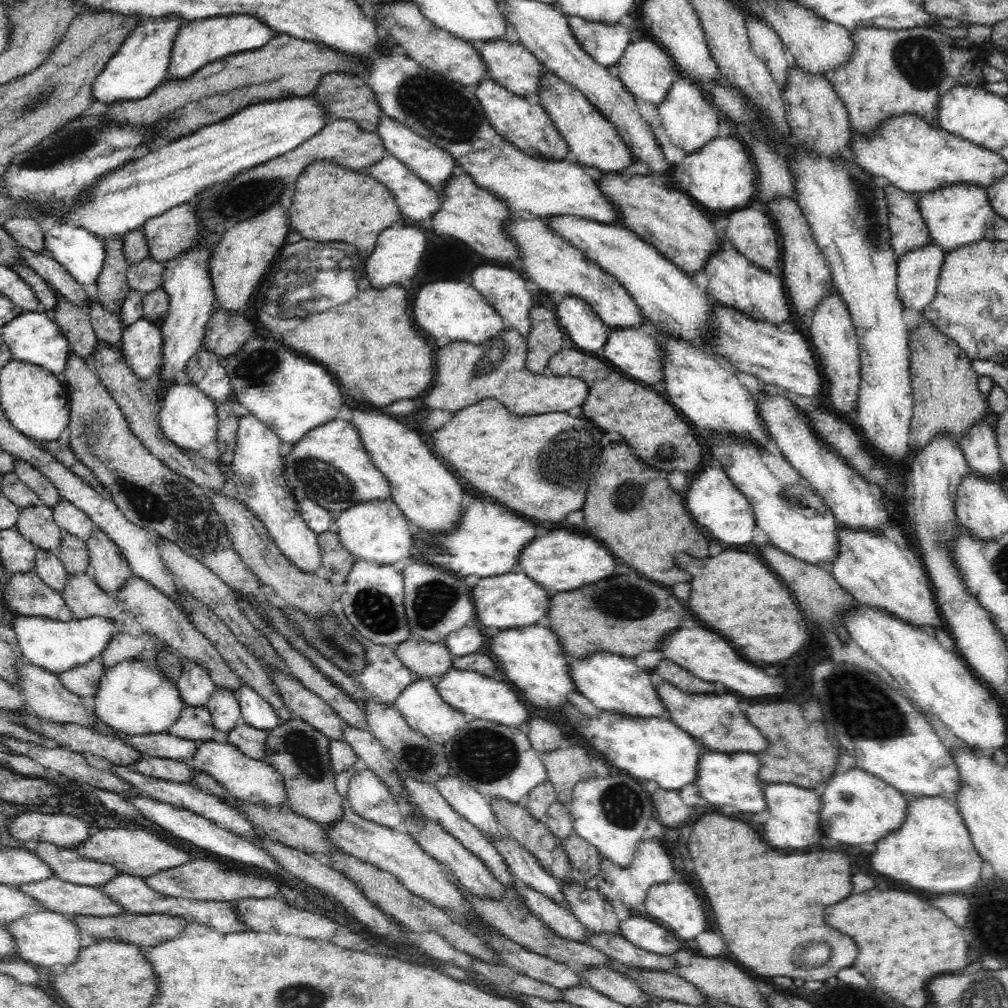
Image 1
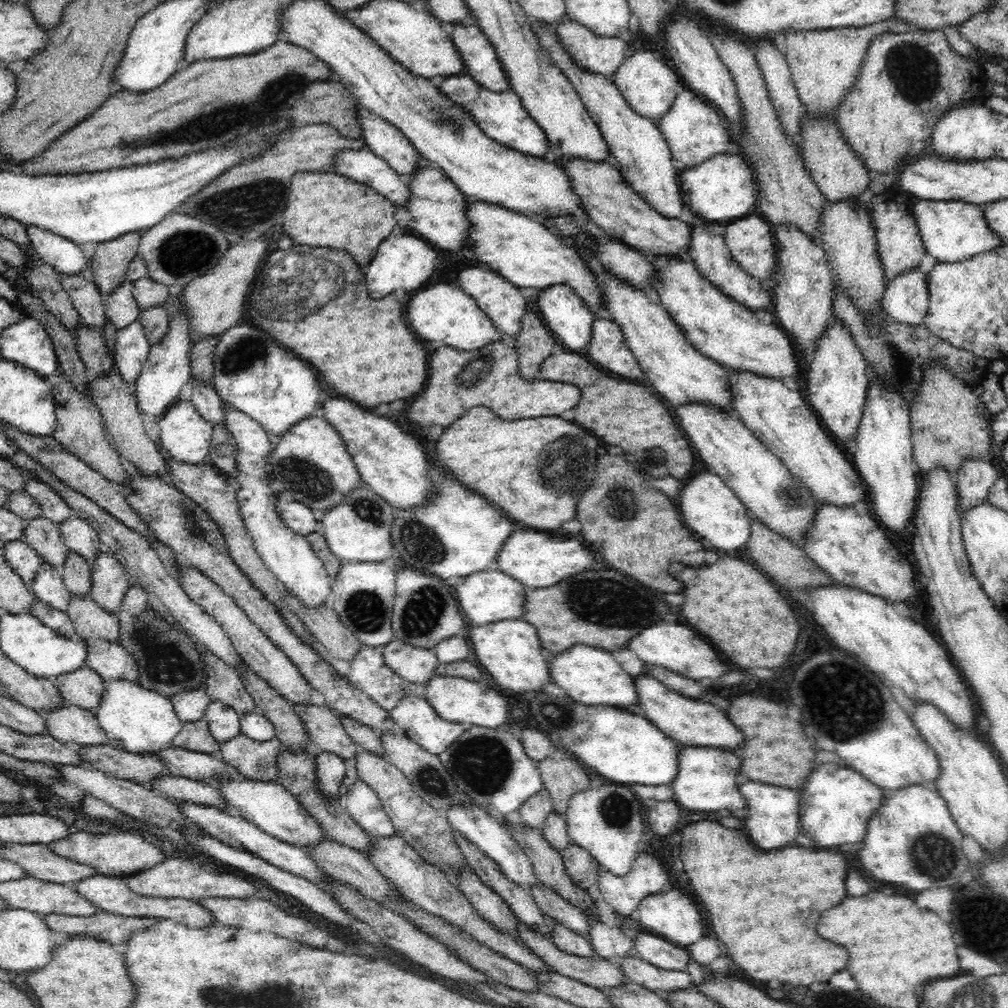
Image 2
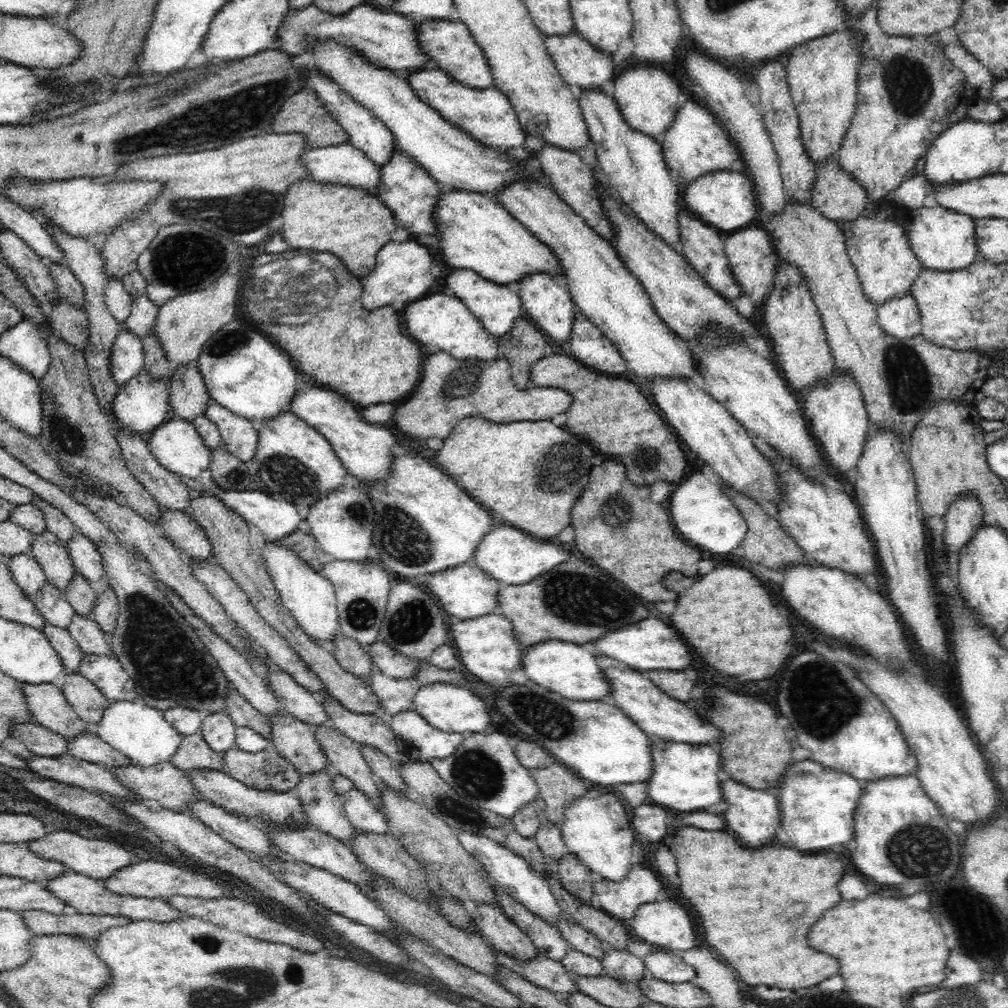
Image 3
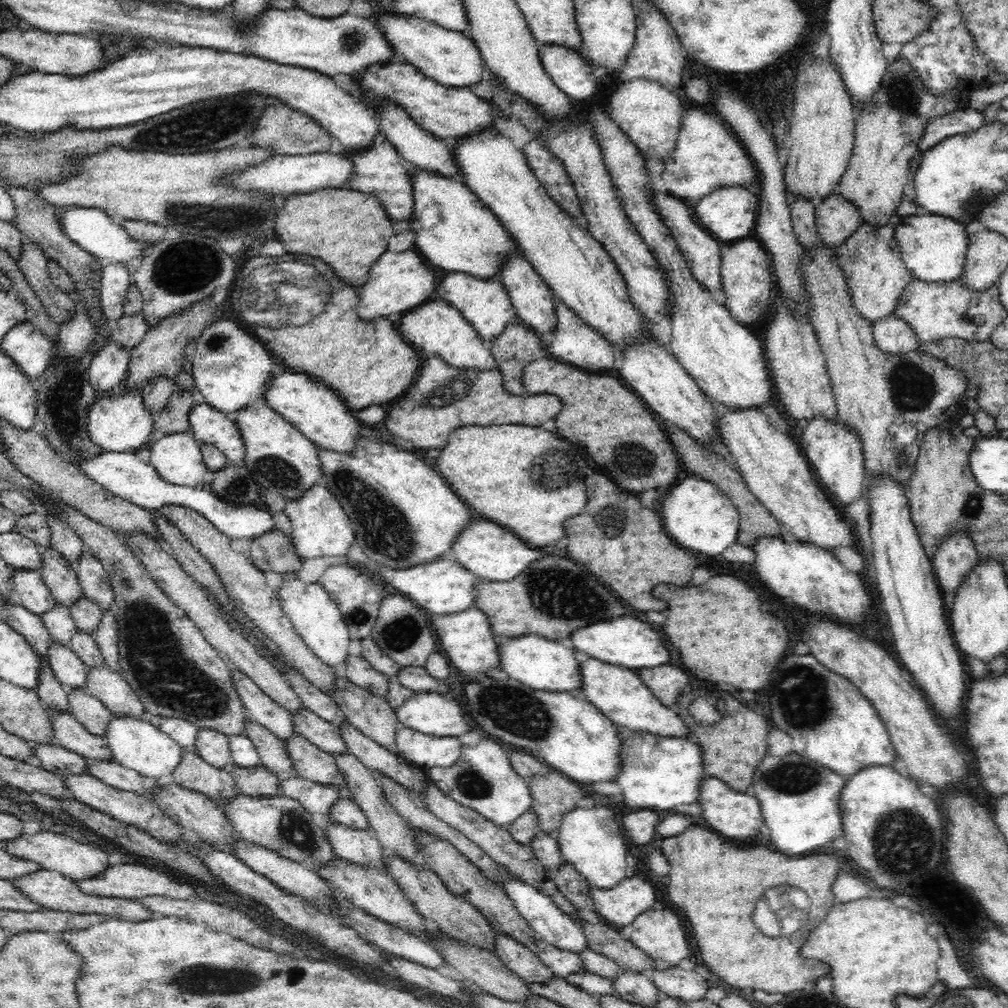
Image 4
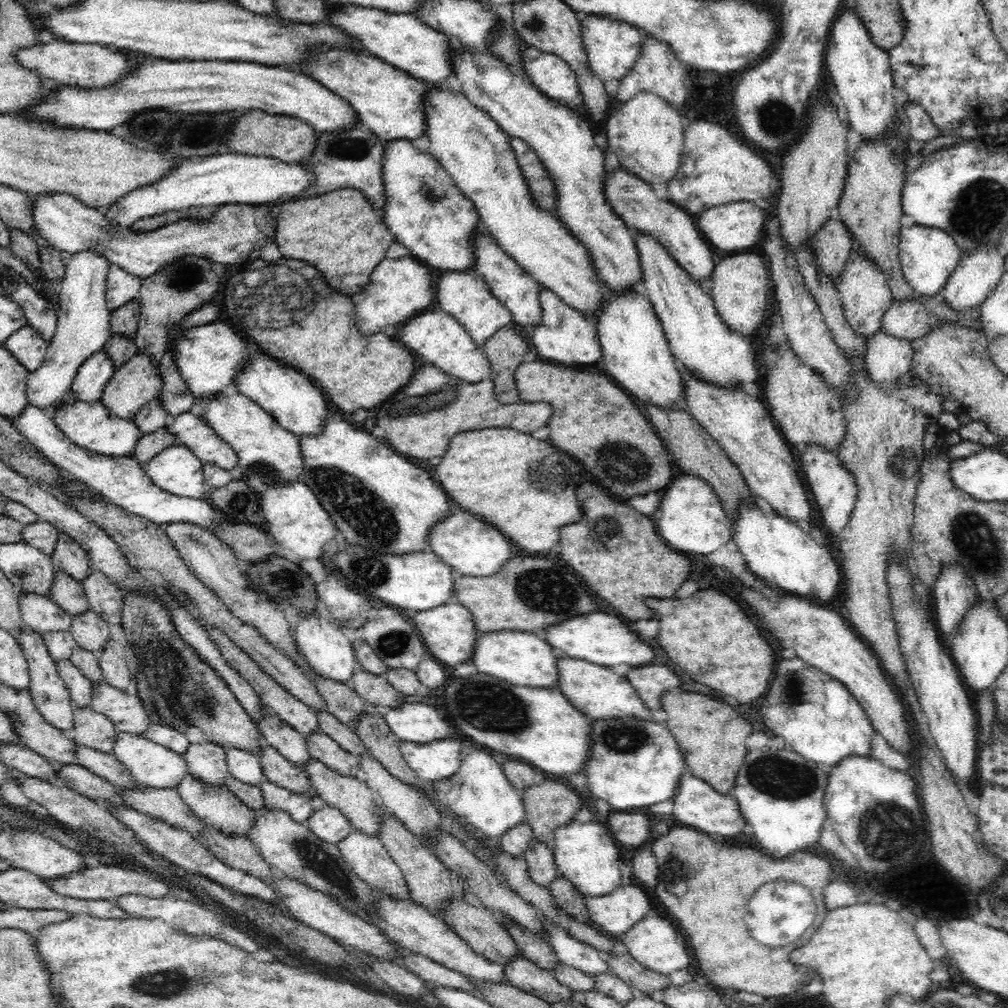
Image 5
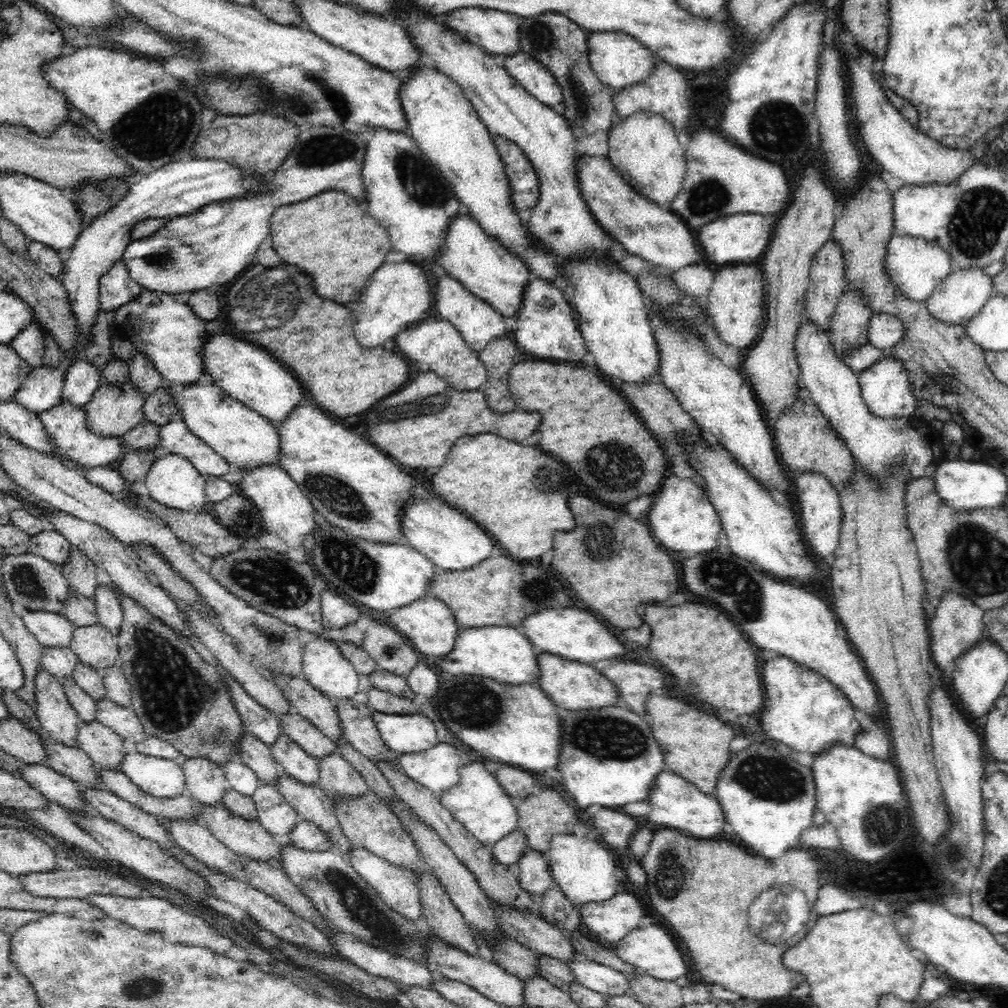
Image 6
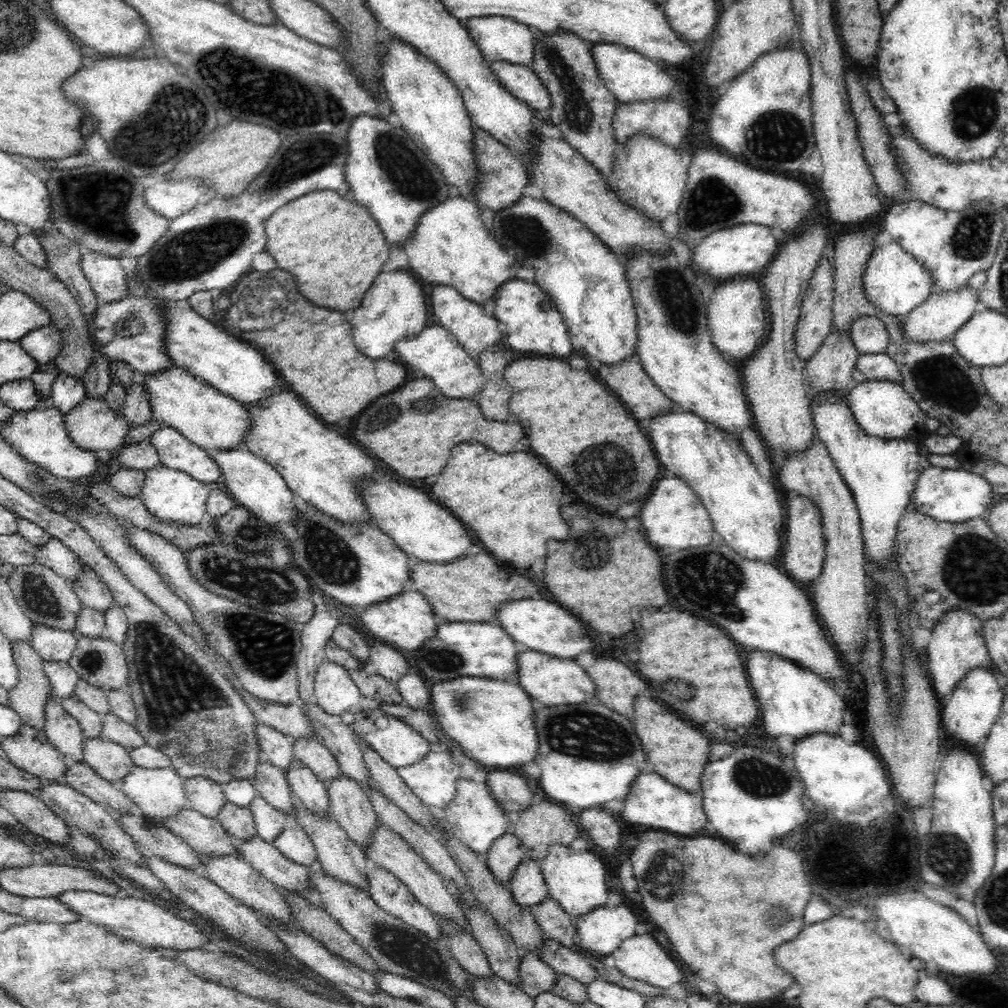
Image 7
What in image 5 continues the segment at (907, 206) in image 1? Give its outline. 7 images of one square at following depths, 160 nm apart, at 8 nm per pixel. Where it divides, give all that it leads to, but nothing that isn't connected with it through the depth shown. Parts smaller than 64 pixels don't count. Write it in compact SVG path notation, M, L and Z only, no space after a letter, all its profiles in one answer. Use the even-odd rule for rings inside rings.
M854 246L849 251L845 266L835 285L839 290L844 316L857 335L867 339L877 334L881 330L884 313L894 302L894 295L892 295L890 289L889 274L883 268L880 268L875 260L871 260L860 246Z

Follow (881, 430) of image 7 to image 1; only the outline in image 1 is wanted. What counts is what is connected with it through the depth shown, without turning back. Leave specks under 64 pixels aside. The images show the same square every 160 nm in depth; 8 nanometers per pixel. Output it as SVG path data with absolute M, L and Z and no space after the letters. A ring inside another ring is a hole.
M928 243L898 258L897 290L904 308L922 312L932 302L946 256L939 244Z

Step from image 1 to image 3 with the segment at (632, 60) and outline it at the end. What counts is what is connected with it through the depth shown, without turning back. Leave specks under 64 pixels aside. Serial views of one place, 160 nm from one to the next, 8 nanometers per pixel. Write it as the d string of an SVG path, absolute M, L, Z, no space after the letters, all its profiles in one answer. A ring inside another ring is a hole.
M640 63L631 69L625 69L615 80L615 101L627 123L635 130L643 131L654 139L661 139L673 122L677 108L688 100L688 96L676 86L676 82L652 63Z

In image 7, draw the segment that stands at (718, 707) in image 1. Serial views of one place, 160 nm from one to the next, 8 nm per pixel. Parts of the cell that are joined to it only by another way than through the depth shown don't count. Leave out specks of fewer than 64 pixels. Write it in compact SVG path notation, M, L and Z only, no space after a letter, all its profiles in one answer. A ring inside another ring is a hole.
M538 651L518 652L519 683L524 691L528 692L534 702L546 704L546 706L583 705L584 702L596 700L599 696L599 688L588 677L586 662L574 662L574 660L562 660Z

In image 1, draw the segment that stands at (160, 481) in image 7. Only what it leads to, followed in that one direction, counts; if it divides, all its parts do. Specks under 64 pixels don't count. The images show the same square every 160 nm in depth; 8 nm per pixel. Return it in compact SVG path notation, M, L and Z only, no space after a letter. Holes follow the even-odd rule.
M170 383L161 393L159 425L164 436L182 450L200 450L217 437L219 418L217 406L210 395L206 395L194 383Z

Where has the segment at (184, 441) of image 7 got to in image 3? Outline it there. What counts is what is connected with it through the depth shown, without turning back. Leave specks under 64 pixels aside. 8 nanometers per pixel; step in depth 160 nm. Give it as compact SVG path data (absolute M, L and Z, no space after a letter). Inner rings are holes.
M214 402L205 408L203 415L210 422L216 423L221 440L230 454L247 464L250 458L254 458L259 444L259 433L249 419Z

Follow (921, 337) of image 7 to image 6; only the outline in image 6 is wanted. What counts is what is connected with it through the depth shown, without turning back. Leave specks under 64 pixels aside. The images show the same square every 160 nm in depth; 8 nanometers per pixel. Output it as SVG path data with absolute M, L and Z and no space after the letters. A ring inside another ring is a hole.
M972 266L953 271L925 300L925 305L931 314L943 319L943 322L959 323L960 326L965 326L973 316L980 312L989 296L993 294L993 278L986 275L984 266Z

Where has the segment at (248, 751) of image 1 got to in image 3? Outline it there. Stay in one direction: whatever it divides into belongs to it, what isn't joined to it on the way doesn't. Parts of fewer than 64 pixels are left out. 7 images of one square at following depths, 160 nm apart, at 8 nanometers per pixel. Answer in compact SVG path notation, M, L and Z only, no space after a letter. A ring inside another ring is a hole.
M235 747L223 757L226 773L258 790L288 792L300 782L301 776L296 767L280 757L274 748L248 753Z

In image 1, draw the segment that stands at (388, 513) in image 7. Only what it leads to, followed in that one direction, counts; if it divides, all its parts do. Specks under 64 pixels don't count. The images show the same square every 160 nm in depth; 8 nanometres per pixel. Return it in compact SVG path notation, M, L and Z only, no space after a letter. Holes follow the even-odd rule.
M554 528L535 538L520 552L517 570L524 571L524 574L530 575L540 586L546 587L548 593L553 594L606 580L616 572L616 560L594 537Z

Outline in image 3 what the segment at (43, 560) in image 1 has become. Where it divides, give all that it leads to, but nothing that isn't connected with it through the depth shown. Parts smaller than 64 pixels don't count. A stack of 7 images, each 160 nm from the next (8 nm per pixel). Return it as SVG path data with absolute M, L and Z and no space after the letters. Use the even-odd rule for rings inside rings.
M45 582L33 598L35 607L52 626L69 627L75 612L68 602L65 591L52 582Z

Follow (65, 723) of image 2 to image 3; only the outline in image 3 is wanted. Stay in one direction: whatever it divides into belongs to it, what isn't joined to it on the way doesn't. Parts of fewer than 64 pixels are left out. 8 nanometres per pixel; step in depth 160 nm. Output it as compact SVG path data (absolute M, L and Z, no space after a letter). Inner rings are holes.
M82 732L76 738L70 738L69 740L68 755L78 760L92 762L105 769L131 764L129 758L110 747L96 732Z

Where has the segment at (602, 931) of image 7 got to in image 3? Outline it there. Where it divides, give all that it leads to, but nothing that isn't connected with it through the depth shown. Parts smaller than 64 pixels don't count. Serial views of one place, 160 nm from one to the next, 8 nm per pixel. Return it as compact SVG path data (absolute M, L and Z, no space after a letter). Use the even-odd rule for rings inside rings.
M636 866L631 868L622 882L612 882L602 878L596 878L593 884L593 890L598 894L601 902L601 910L616 919L628 920L635 915L638 907L646 902L654 902L658 900L658 892L660 892L662 884L658 882L658 878L654 876L654 872L650 872L644 866Z

